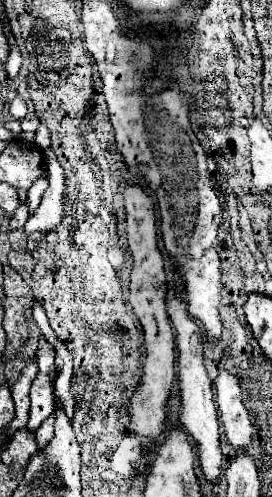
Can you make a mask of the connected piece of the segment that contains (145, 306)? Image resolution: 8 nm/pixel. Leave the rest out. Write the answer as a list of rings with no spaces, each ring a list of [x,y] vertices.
[[[127,187],[125,191],[125,211],[127,211],[127,239],[129,251],[133,255],[133,271],[129,285],[129,303],[133,307],[135,317],[139,319],[145,333],[145,363],[143,377],[139,385],[133,389],[129,397],[129,413],[131,413],[131,431],[135,435],[145,435],[147,439],[157,439],[167,423],[167,401],[171,395],[173,379],[175,379],[175,343],[173,329],[169,325],[169,317],[165,311],[165,269],[163,255],[157,249],[157,219],[151,197],[147,197],[139,187]]]

